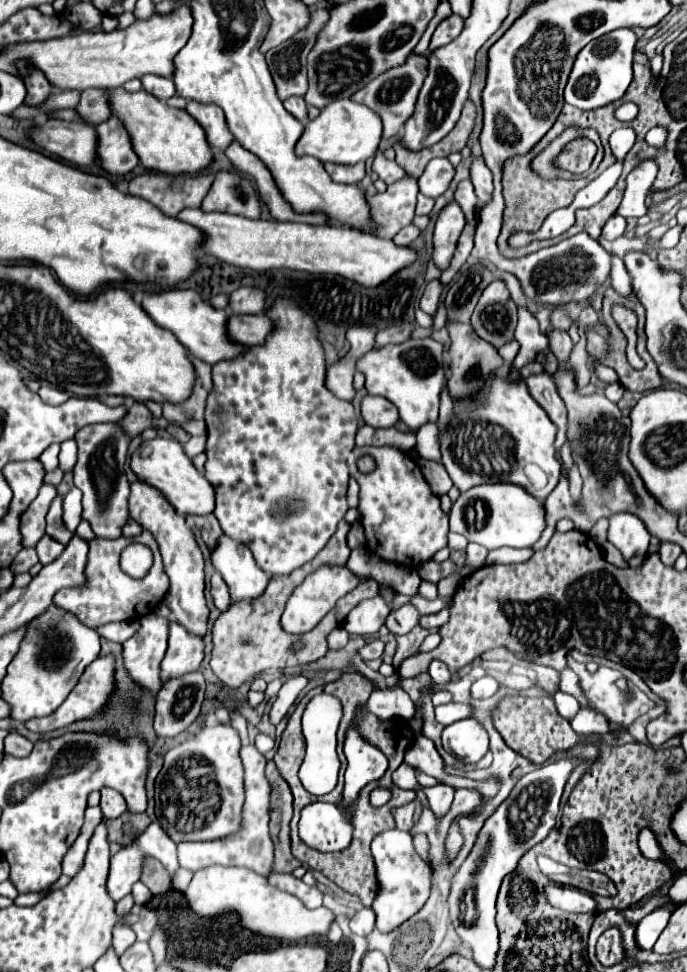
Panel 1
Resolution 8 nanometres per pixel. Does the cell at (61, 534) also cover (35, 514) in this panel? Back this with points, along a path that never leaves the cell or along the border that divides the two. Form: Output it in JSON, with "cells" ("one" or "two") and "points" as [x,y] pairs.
{"cells":"two","points":[[46,535],[46,516],[48,514],[49,508],[52,507],[54,499],[58,496]]}

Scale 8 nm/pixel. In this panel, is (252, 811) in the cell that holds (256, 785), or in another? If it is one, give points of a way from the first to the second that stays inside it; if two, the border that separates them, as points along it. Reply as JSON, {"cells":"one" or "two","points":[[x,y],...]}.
{"cells":"one","points":[[256,798]]}

